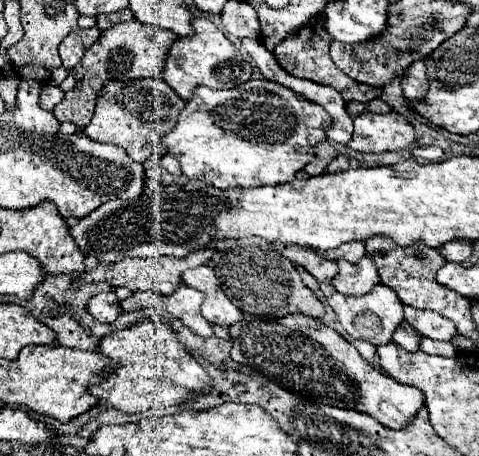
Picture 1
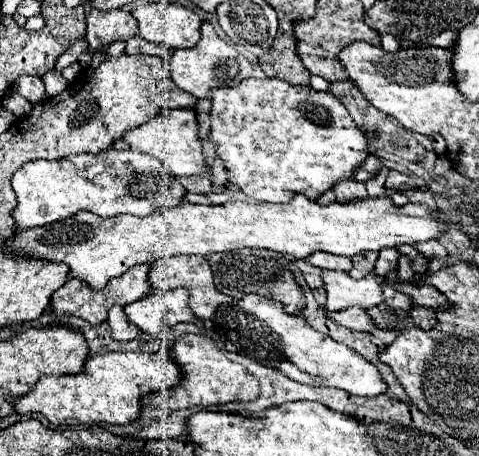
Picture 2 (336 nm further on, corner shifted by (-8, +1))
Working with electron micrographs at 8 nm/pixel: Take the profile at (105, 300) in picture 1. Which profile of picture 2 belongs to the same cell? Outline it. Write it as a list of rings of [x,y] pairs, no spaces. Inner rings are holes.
[[[114,305],[108,313],[108,325],[112,329],[112,339],[116,341],[132,341],[138,337],[138,327],[126,317],[122,305]]]

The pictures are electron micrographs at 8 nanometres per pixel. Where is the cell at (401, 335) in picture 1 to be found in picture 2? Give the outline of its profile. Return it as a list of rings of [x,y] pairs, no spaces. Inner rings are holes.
[[[352,307],[346,311],[338,311],[338,313],[328,313],[336,323],[346,325],[350,329],[358,329],[358,331],[372,331],[374,321],[368,317],[366,309],[360,307]]]

